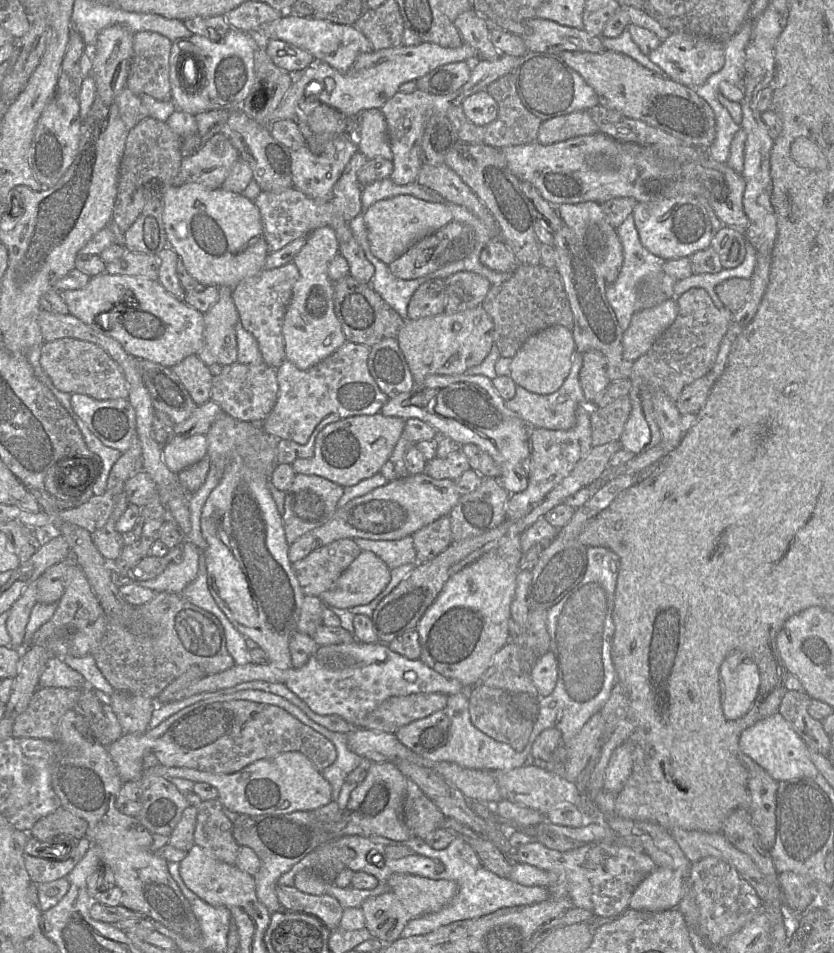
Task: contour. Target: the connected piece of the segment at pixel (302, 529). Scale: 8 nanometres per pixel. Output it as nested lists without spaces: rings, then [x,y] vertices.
[[[296,474],[291,486],[285,491],[282,519],[286,540],[294,543],[305,533],[325,524],[334,514],[344,487],[317,475]]]

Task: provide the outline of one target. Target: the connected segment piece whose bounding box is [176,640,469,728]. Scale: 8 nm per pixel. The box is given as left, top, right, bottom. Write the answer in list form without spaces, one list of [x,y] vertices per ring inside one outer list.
[[[354,640],[350,643],[320,646],[300,668],[291,666],[281,669],[270,662],[235,664],[223,672],[204,675],[180,691],[176,700],[254,680],[282,683],[316,714],[337,715],[354,728],[359,728],[361,720],[388,698],[420,693],[452,695],[467,692],[469,689],[456,679],[442,676],[420,659],[410,660],[381,643],[362,643]]]

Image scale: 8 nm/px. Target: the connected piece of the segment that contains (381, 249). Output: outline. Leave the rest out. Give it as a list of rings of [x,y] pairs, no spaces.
[[[410,195],[380,200],[366,210],[363,218],[372,254],[387,265],[401,257],[415,242],[453,221],[452,213],[444,205]]]

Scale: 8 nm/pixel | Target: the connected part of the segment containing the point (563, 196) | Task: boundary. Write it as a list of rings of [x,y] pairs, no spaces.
[[[596,133],[592,135],[583,135],[577,136],[565,141],[553,143],[550,145],[542,145],[535,142],[517,146],[508,146],[501,149],[503,154],[505,155],[507,167],[508,169],[520,180],[530,182],[540,193],[540,195],[548,201],[550,204],[554,206],[558,206],[561,204],[578,204],[588,201],[594,201],[597,203],[604,203],[613,198],[620,197],[632,197],[636,199],[638,202],[655,202],[663,199],[674,198],[678,196],[695,196],[702,197],[708,201],[710,204],[712,211],[716,215],[716,217],[727,227],[734,228],[738,231],[744,232],[748,225],[748,218],[743,210],[743,195],[745,190],[745,180],[743,176],[737,172],[735,172],[731,167],[729,167],[726,162],[720,163],[716,161],[712,161],[707,157],[698,162],[698,163],[671,163],[670,161],[664,161],[661,157],[659,157],[650,146],[643,146],[633,142],[620,142],[615,140],[614,138],[607,136],[603,133]]]

